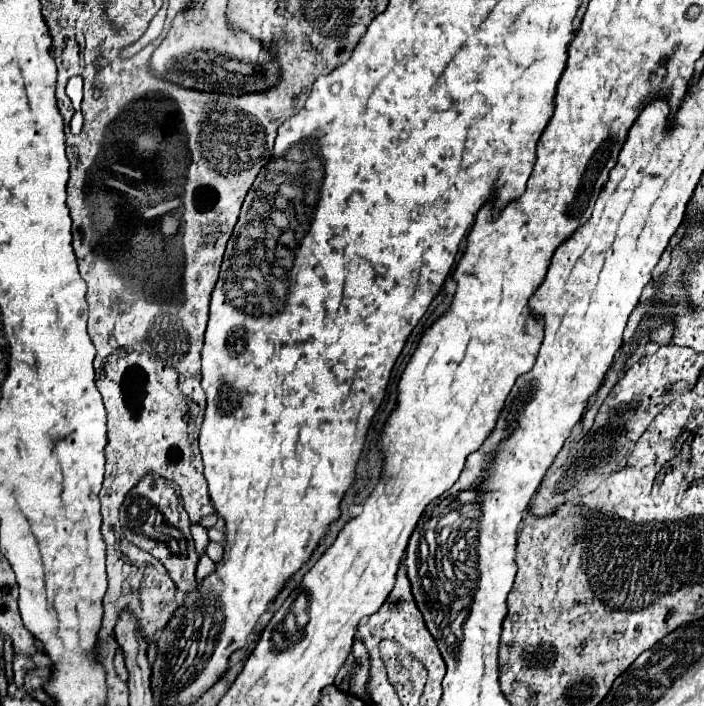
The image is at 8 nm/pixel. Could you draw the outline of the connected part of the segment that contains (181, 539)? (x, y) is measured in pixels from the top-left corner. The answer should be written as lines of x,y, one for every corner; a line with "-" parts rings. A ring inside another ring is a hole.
147,476
147,480
141,480
133,492
125,498
125,504
121,506
121,528
123,534
129,542
135,546
141,546
145,552
151,552
157,560
165,564
169,570
171,580
181,592
191,592
197,588
197,578
195,578
195,568
199,562
199,556
193,546
191,538
191,520
183,508
183,500
179,490
175,488
177,484
159,478
159,476

